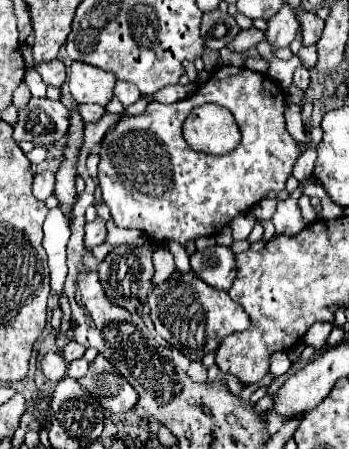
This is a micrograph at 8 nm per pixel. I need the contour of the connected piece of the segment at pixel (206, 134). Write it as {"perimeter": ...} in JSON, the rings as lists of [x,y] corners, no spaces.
{"perimeter":[[[202,105],[184,121],[184,137],[192,149],[222,155],[238,145],[238,127],[220,105]]]}

